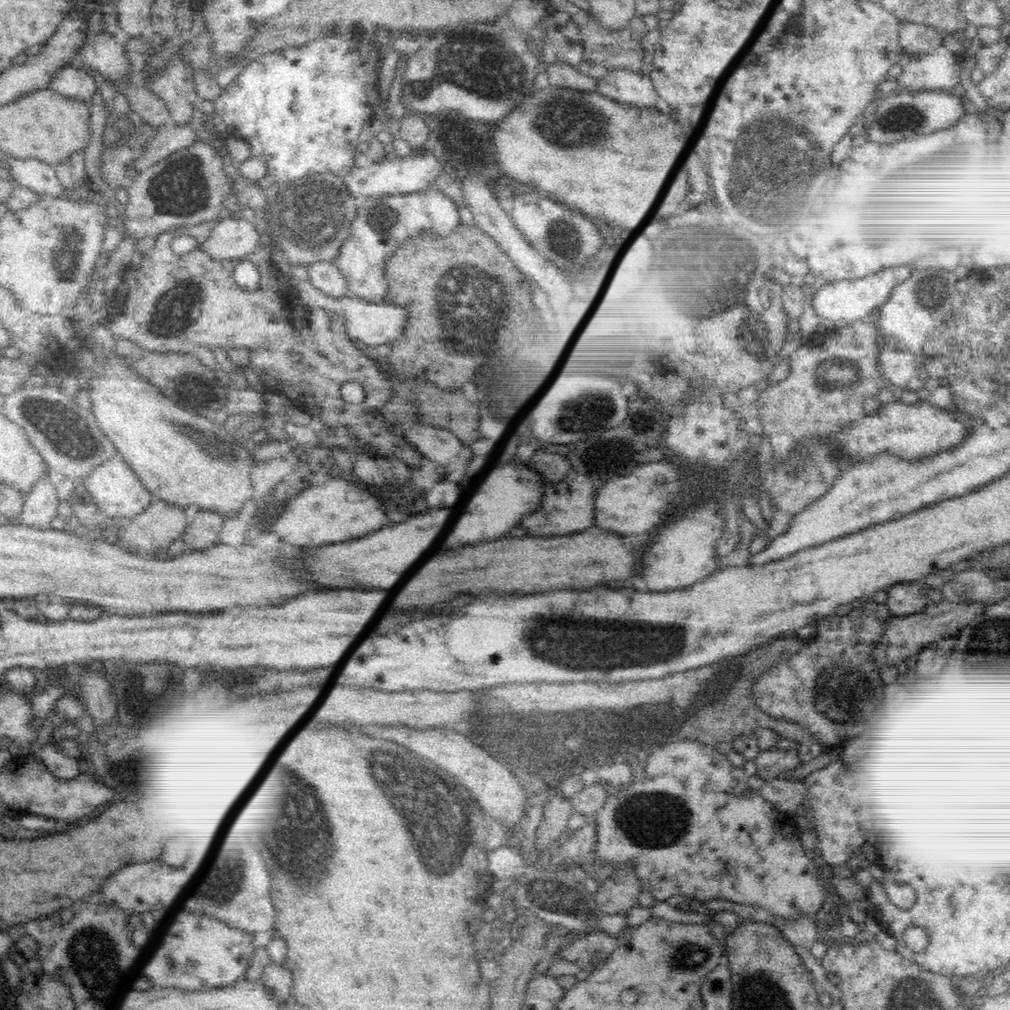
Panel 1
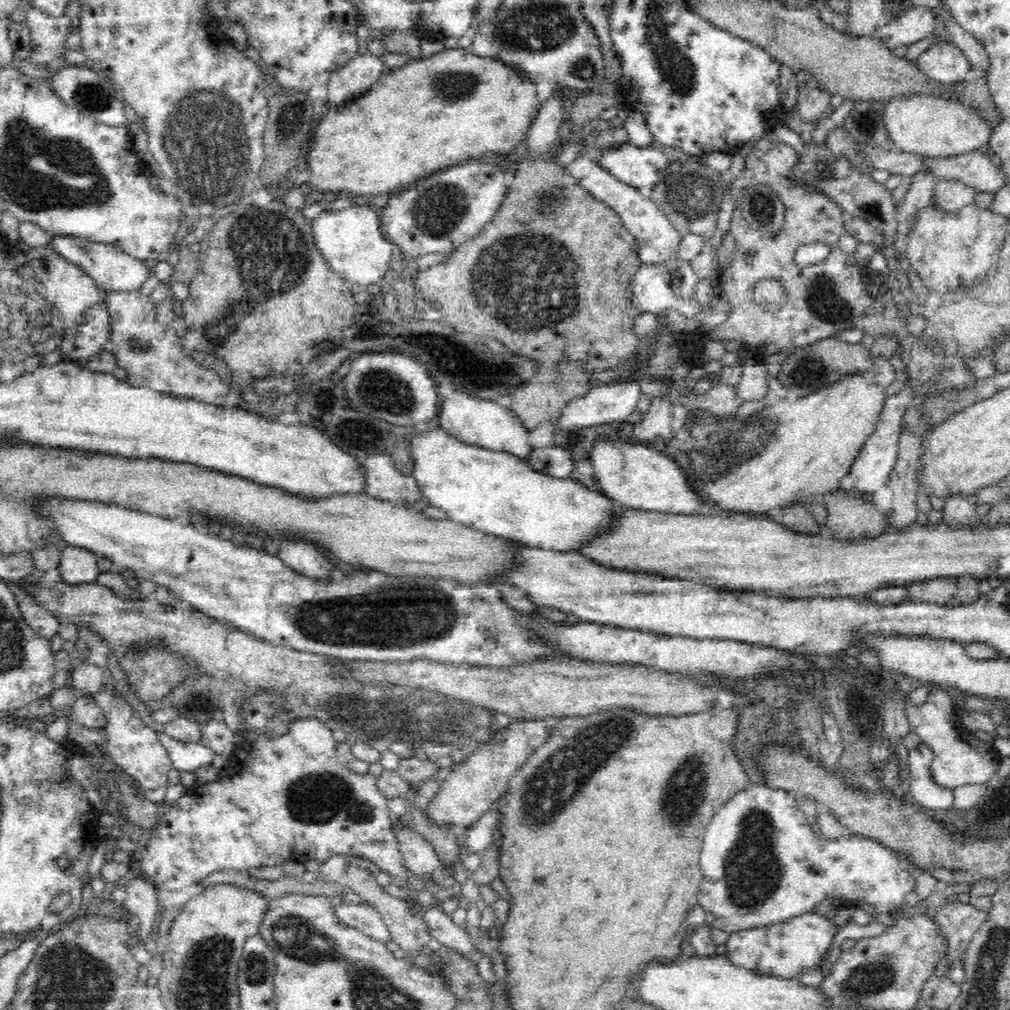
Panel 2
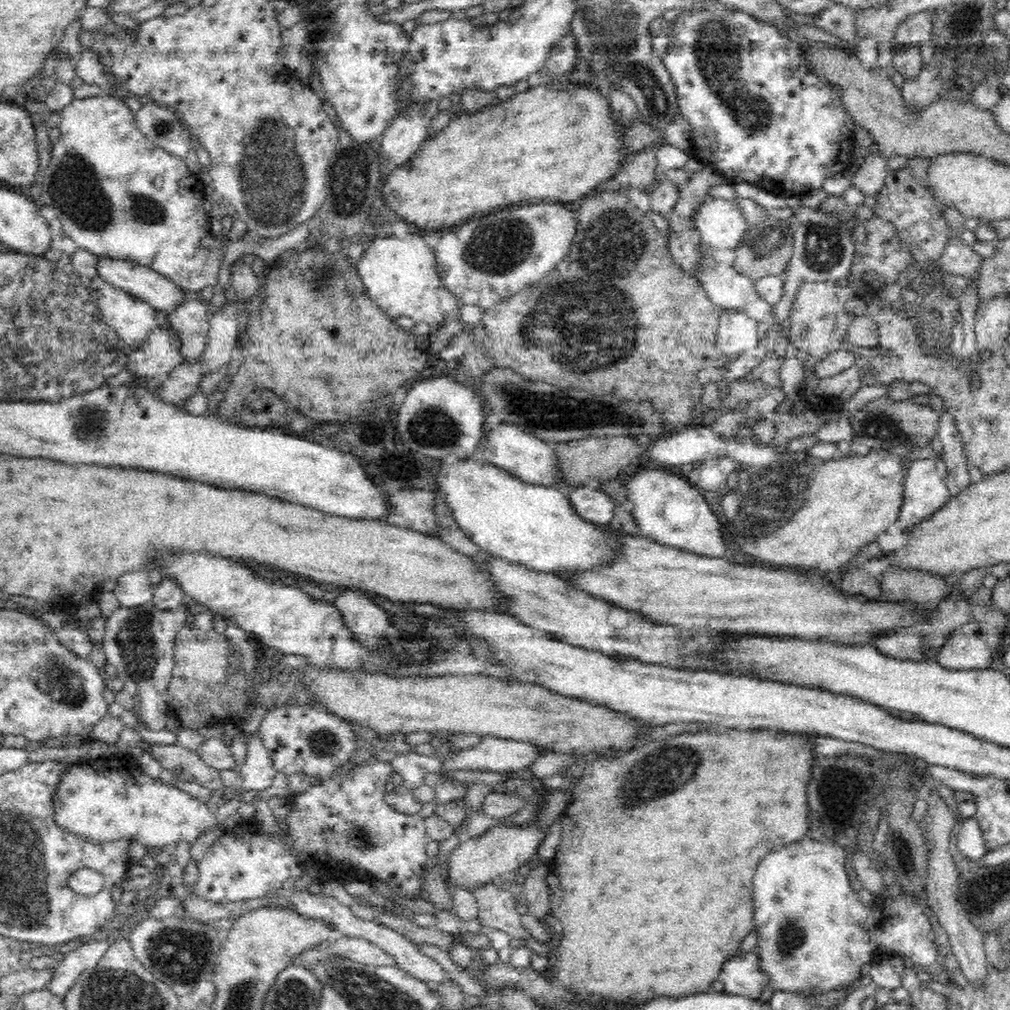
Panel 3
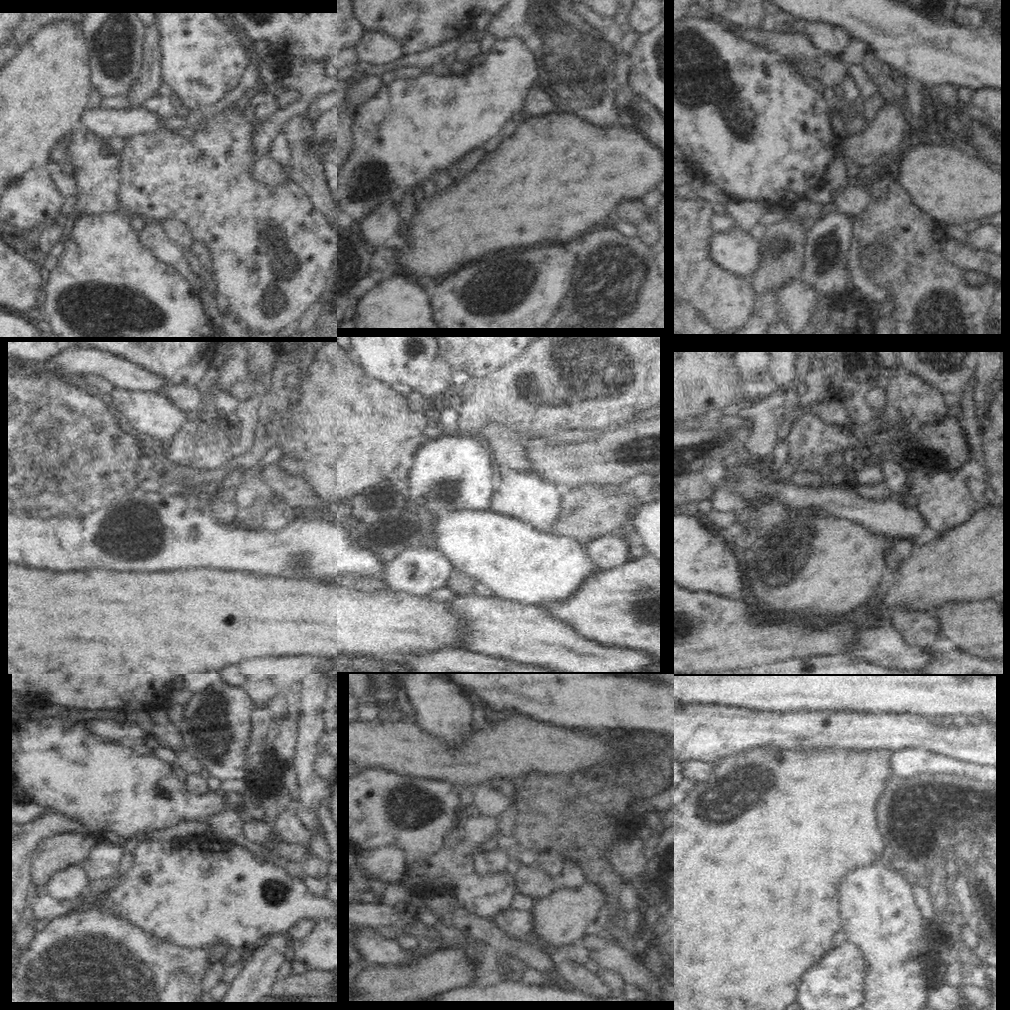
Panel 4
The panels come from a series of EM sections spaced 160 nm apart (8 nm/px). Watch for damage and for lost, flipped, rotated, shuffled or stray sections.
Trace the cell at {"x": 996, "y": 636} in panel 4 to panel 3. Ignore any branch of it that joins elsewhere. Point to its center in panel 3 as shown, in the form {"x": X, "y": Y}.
{"x": 918, "y": 585}

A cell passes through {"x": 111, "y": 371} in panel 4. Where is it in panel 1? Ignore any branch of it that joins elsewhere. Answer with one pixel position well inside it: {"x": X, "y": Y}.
{"x": 849, "y": 301}

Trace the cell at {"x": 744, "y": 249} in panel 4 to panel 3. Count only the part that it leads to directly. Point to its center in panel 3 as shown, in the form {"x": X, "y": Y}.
{"x": 718, "y": 223}

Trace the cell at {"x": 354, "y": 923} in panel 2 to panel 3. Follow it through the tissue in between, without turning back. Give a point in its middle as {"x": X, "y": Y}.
{"x": 362, "y": 951}

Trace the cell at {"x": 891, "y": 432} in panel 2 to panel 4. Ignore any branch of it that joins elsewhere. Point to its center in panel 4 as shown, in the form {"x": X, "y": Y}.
{"x": 944, "y": 499}

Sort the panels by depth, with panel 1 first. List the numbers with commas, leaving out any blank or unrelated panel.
1, 2, 3, 4

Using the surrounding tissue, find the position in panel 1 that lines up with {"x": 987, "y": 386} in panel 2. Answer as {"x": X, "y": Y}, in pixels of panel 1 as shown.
{"x": 6, "y": 402}

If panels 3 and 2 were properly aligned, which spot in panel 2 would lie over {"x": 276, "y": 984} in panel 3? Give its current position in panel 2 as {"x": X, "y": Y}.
{"x": 234, "y": 953}

